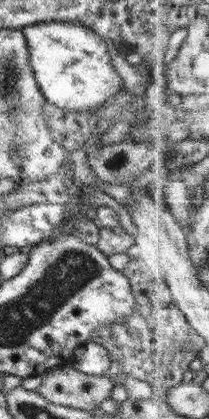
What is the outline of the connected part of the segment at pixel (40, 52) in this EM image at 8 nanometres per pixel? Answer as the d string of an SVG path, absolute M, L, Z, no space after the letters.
M39 21L21 29L31 73L46 103L69 111L90 111L106 103L120 87L104 40L81 24Z

